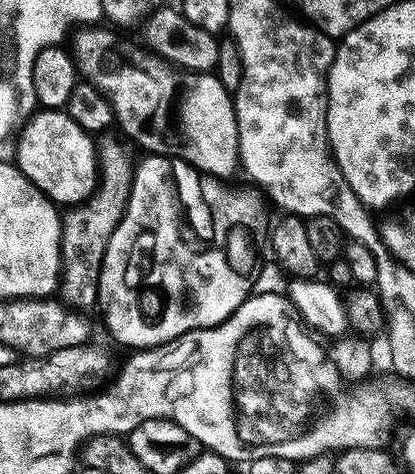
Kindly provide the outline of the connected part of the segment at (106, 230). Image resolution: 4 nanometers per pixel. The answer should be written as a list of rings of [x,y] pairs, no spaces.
[[[120,138],[117,139],[100,140],[97,190],[92,198],[82,205],[70,206],[64,212],[61,221],[62,266],[59,295],[74,309],[89,309],[85,307],[97,303],[99,273],[103,265],[103,257],[107,253],[107,241],[111,241],[111,233],[115,233],[129,204],[135,163],[134,160],[129,160],[129,155],[125,152],[126,144]]]

